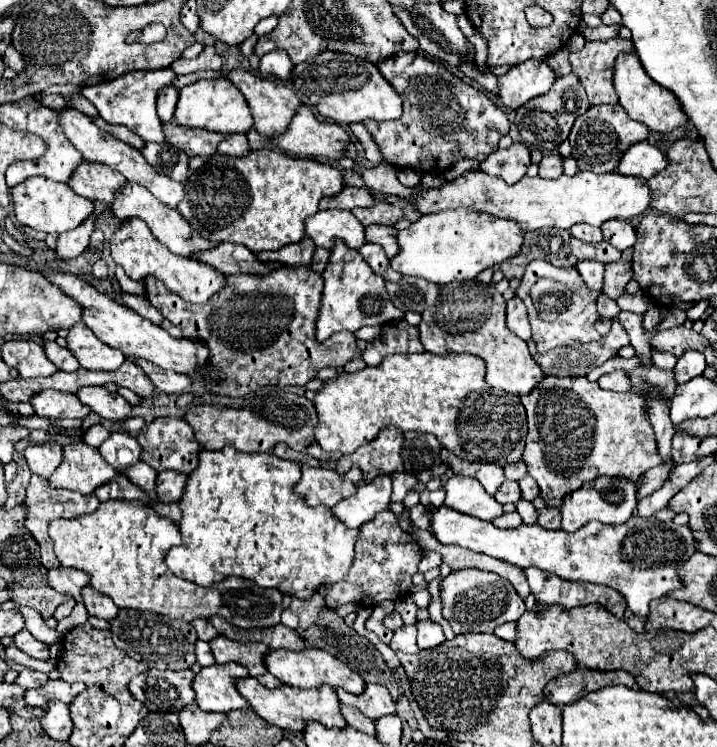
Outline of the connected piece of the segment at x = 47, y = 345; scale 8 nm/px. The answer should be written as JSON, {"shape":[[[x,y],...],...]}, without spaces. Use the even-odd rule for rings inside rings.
{"shape":[[[43,340],[43,350],[45,350],[47,358],[49,358],[59,370],[75,372],[75,370],[79,368],[79,362],[75,360],[75,356],[73,356],[67,348],[61,348],[57,342],[53,342],[53,340]]]}

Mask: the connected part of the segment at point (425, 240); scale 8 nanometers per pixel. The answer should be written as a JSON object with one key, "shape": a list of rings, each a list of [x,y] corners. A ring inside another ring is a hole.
{"shape":[[[447,208],[421,216],[399,232],[397,242],[399,252],[391,258],[393,270],[443,286],[455,280],[473,280],[481,270],[517,256],[523,244],[523,232],[513,220],[495,218],[473,208]]]}

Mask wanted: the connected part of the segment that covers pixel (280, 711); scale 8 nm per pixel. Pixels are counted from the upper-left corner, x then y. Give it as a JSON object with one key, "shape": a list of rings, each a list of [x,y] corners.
{"shape":[[[247,676],[243,680],[235,680],[237,692],[241,692],[241,696],[245,700],[249,700],[249,706],[253,706],[253,710],[267,720],[269,724],[275,724],[283,730],[303,730],[307,720],[315,720],[327,728],[345,728],[345,720],[341,716],[339,710],[339,698],[335,694],[333,688],[329,688],[327,684],[323,684],[321,688],[307,688],[307,690],[299,690],[293,688],[289,684],[281,684],[281,688],[265,688],[263,684],[259,684],[255,678]]]}

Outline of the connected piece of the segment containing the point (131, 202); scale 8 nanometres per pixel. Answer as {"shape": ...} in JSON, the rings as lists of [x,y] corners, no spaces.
{"shape":[[[127,182],[125,188],[121,188],[121,192],[117,192],[117,200],[113,200],[113,212],[111,216],[115,220],[123,220],[127,216],[137,216],[141,220],[147,222],[147,226],[151,228],[153,236],[165,244],[173,254],[179,254],[179,256],[191,256],[195,252],[201,252],[201,250],[207,250],[211,248],[211,242],[205,240],[201,234],[197,234],[195,230],[191,230],[189,222],[173,208],[161,204],[153,194],[149,194],[141,184],[133,184],[133,182]]]}

